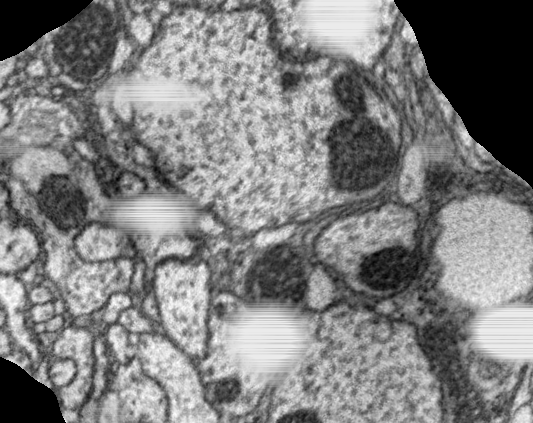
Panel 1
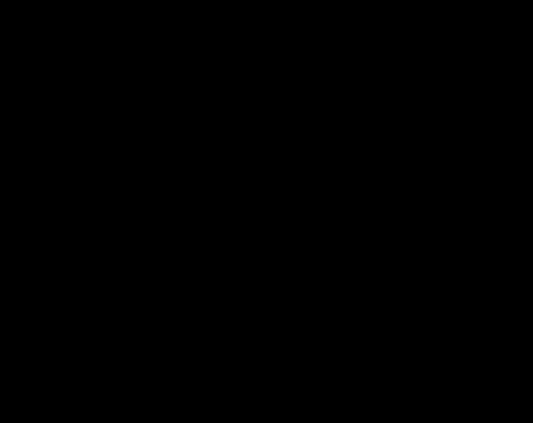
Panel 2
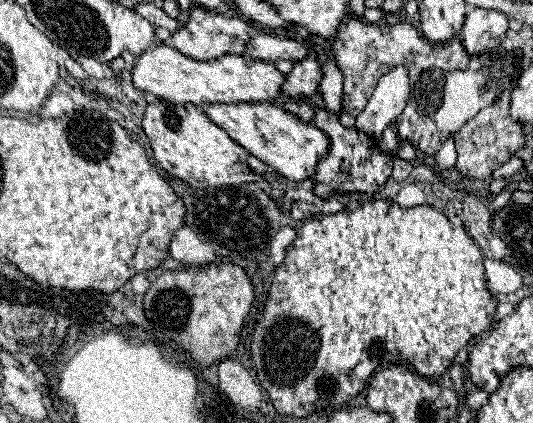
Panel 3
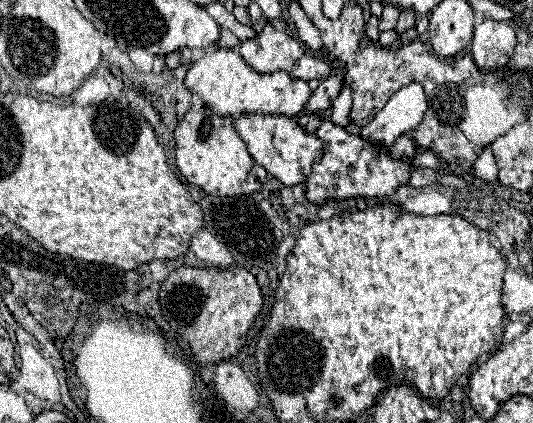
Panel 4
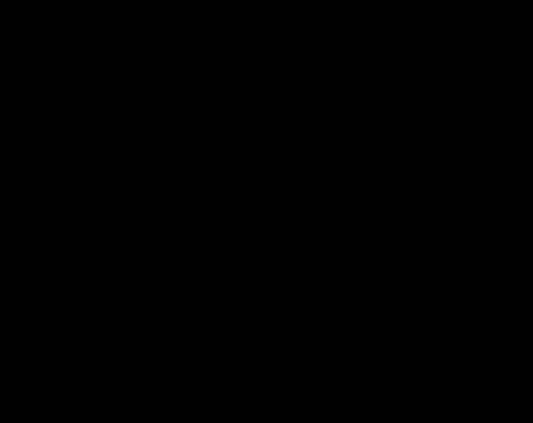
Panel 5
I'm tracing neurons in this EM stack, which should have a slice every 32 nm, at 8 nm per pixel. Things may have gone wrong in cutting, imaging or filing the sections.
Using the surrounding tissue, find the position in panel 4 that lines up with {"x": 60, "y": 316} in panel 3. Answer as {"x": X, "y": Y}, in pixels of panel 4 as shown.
{"x": 70, "y": 287}

